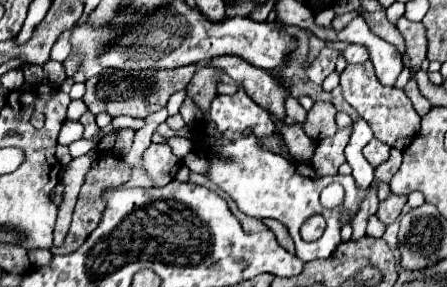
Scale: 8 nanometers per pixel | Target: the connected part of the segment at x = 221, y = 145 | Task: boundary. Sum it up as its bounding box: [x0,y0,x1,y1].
[200,88,364,262]

